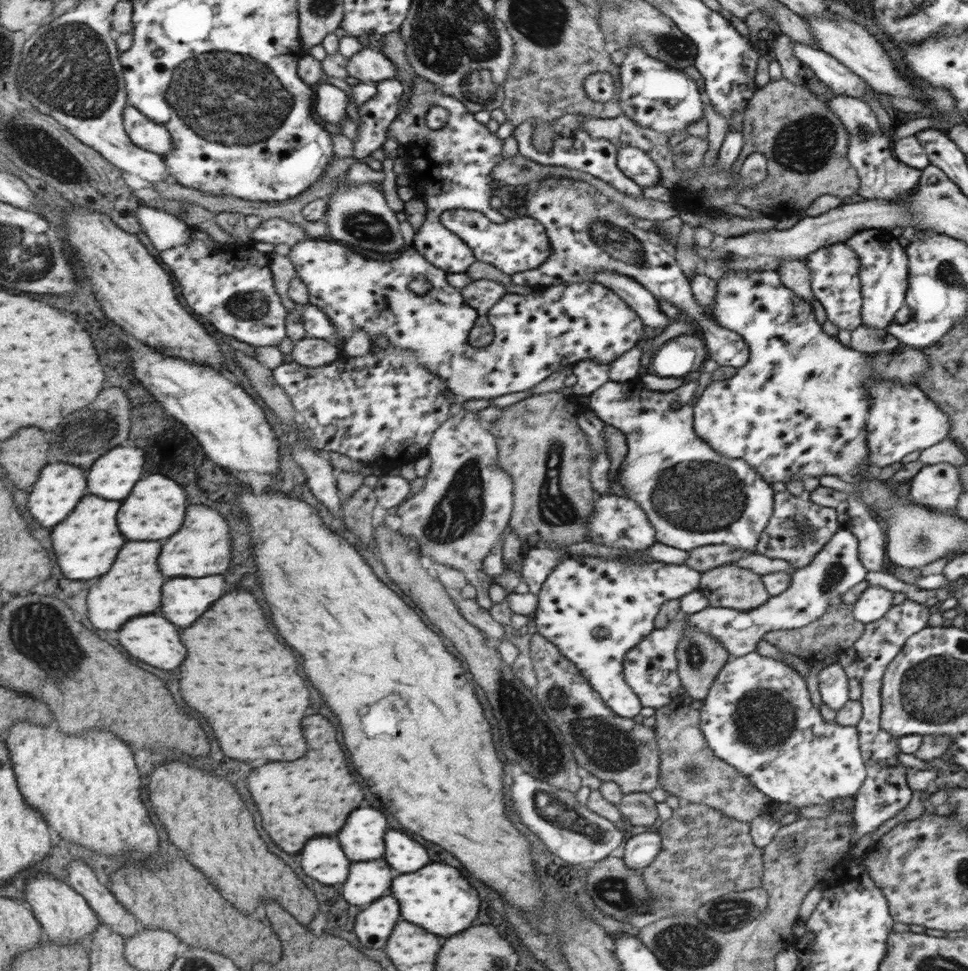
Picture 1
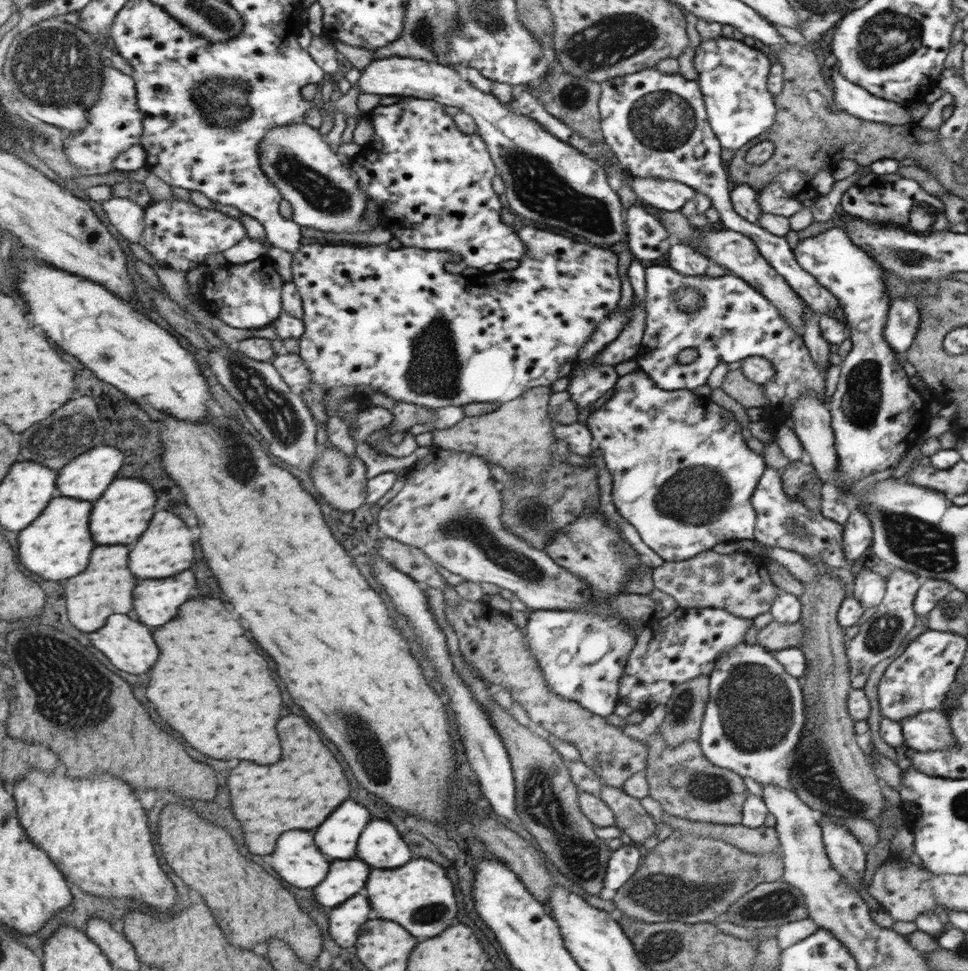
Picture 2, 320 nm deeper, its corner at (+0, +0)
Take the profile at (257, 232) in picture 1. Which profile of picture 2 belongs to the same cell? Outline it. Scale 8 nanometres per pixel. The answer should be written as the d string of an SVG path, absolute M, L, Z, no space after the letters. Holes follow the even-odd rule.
M173 198L153 202L145 209L145 234L140 244L154 254L154 260L158 264L188 272L202 265L211 254L224 253L247 237L248 230L239 219Z

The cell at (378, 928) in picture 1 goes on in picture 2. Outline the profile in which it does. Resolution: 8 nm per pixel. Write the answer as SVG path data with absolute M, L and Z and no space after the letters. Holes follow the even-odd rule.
M357 894L357 898L349 898L349 902L343 902L343 906L337 906L330 912L330 933L335 942L343 948L351 948L357 938L359 926L369 920L369 904L363 896Z

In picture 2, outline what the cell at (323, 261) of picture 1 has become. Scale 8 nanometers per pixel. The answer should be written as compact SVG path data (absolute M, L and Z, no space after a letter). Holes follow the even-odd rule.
M525 226L517 231L517 238L524 241L528 252L518 260L516 268L504 271L497 268L492 273L479 272L464 277L451 274L444 269L446 262L458 262L459 254L443 250L423 250L417 247L400 247L389 249L387 245L367 245L367 248L349 248L345 246L321 246L305 244L293 255L293 282L304 302L304 323L306 326L300 338L300 355L311 371L312 382L320 384L324 390L337 386L367 386L369 390L381 392L393 400L407 404L417 404L426 408L443 408L444 406L464 406L471 402L511 401L521 393L536 387L549 387L558 378L567 377L576 363L577 350L588 341L597 326L603 322L617 307L620 299L621 282L617 275L617 257L609 248L578 243L560 234L537 230Z

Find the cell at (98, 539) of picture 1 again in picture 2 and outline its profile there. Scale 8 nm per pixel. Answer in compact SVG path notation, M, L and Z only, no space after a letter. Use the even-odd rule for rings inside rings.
M53 498L53 506L29 526L29 530L23 530L17 538L19 550L21 550L21 562L25 562L25 568L43 576L45 580L63 580L73 578L81 574L89 566L91 550L95 546L91 532L89 532L89 516L91 516L93 504L81 502L75 498Z

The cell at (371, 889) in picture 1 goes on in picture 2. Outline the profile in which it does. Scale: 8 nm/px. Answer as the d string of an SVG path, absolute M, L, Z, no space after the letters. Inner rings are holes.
M337 860L331 864L327 878L315 887L314 896L320 904L335 909L363 888L367 874L369 866L361 860Z

